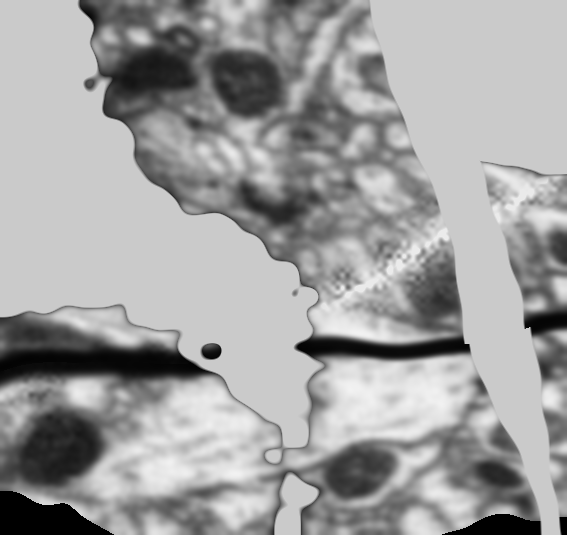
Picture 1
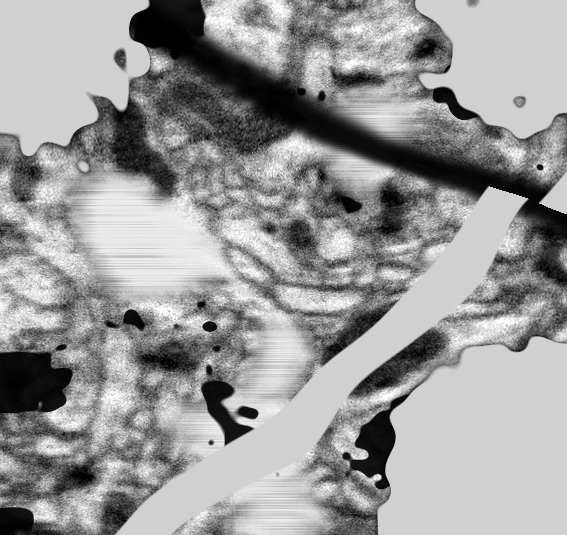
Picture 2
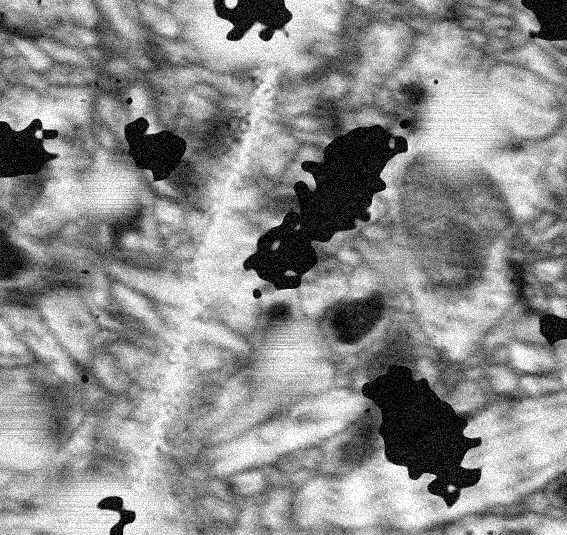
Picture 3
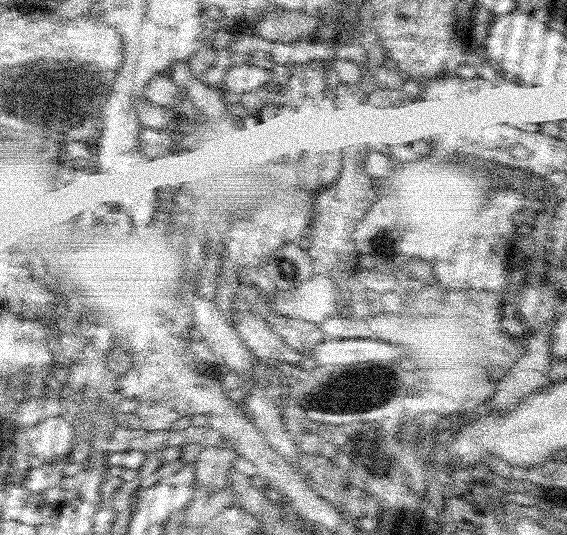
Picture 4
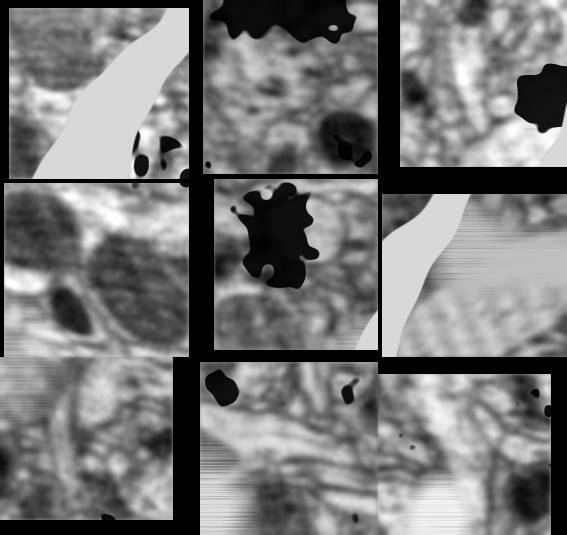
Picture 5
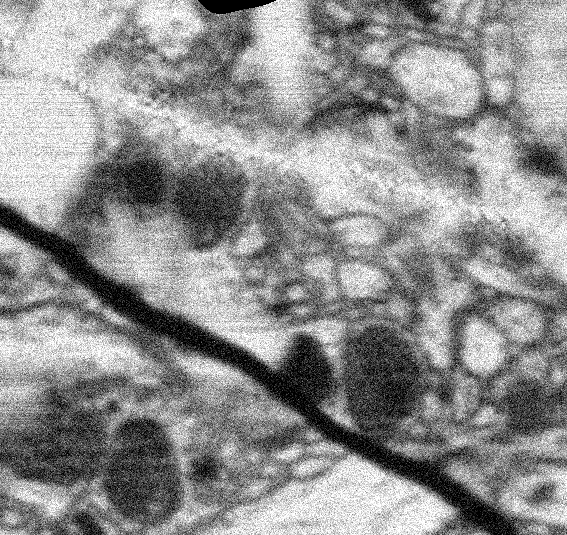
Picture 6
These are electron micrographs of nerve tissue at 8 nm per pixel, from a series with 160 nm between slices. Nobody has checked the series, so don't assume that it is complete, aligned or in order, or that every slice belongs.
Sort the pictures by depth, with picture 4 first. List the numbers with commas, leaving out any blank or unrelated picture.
4, 2, 3, 5, 6, 1

